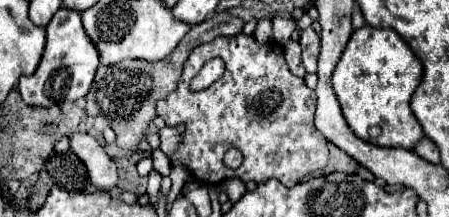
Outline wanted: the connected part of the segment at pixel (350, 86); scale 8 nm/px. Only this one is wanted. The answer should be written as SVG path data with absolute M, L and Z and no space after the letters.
M369 25L353 31L353 35L351 35L335 71L333 71L333 89L335 89L337 101L341 105L343 117L347 121L347 125L351 127L351 131L359 139L363 139L371 145L413 149L421 141L423 129L409 109L409 99L421 81L421 71L423 71L421 61L413 55L409 45L395 31L373 29Z

